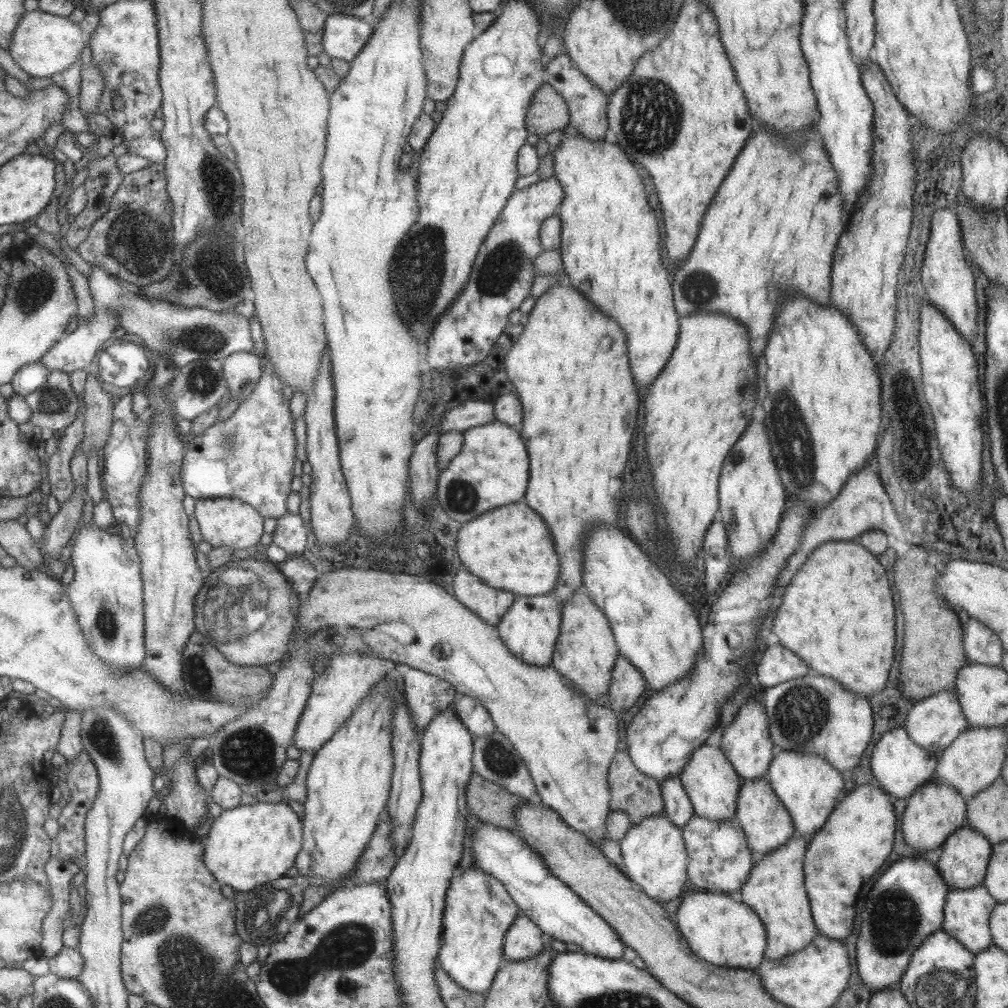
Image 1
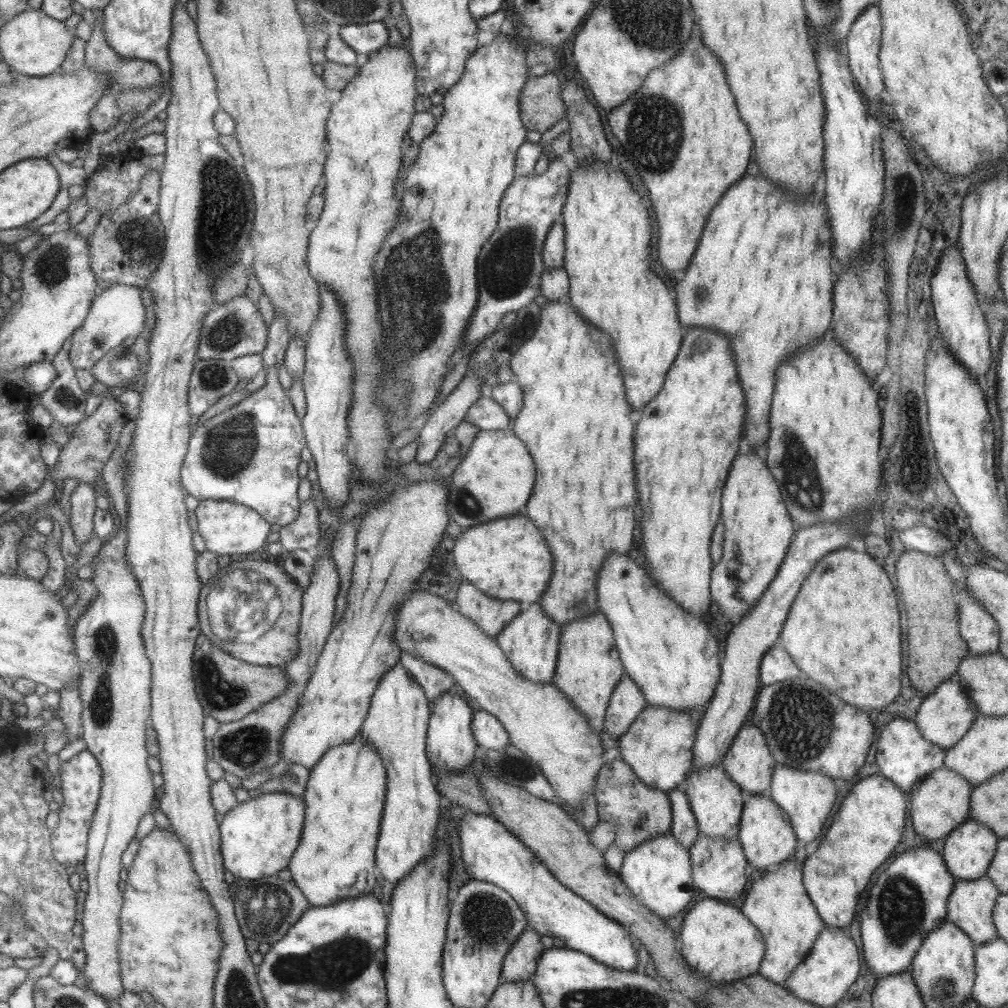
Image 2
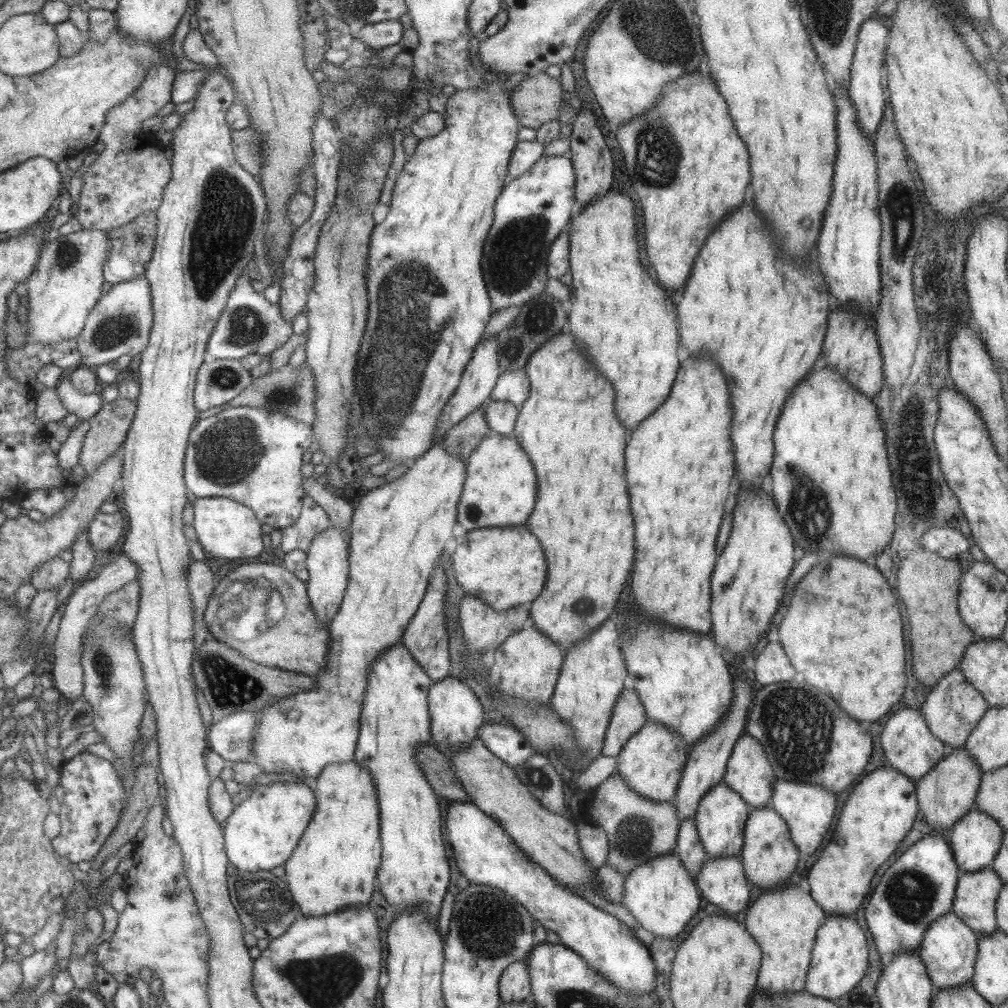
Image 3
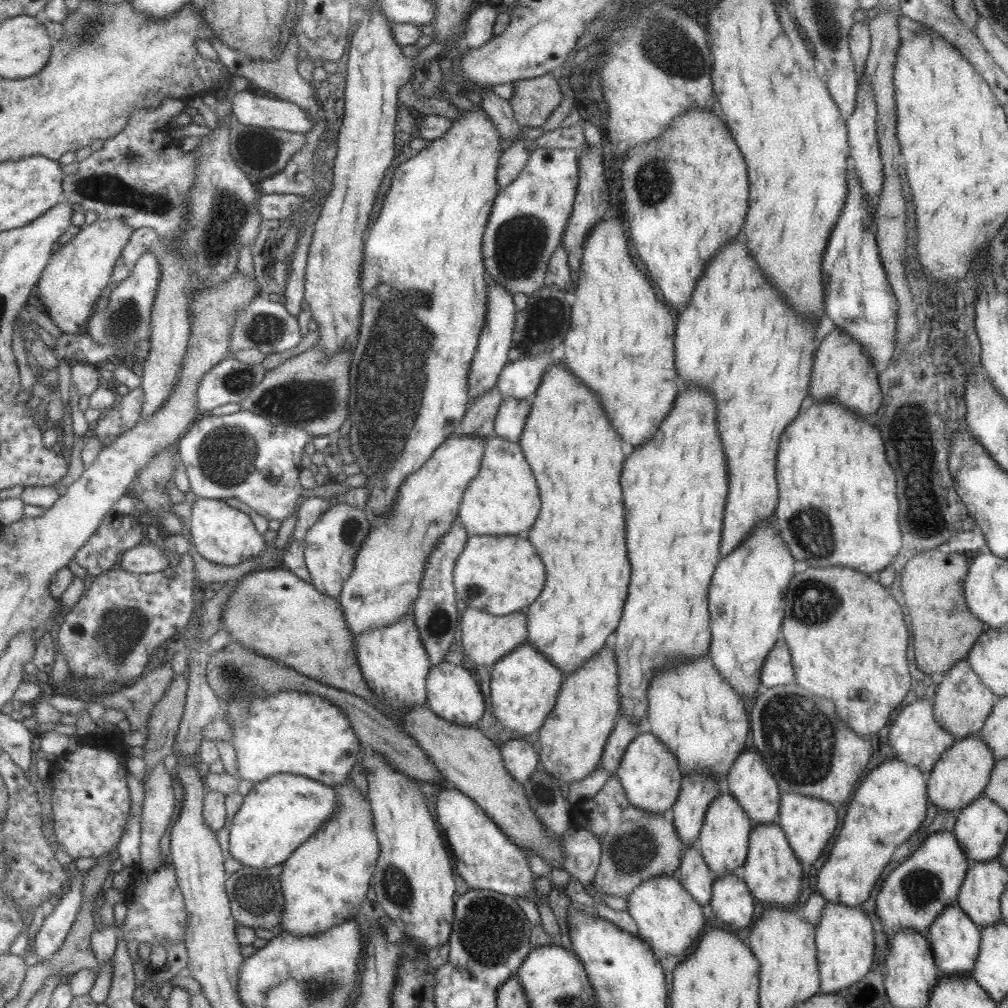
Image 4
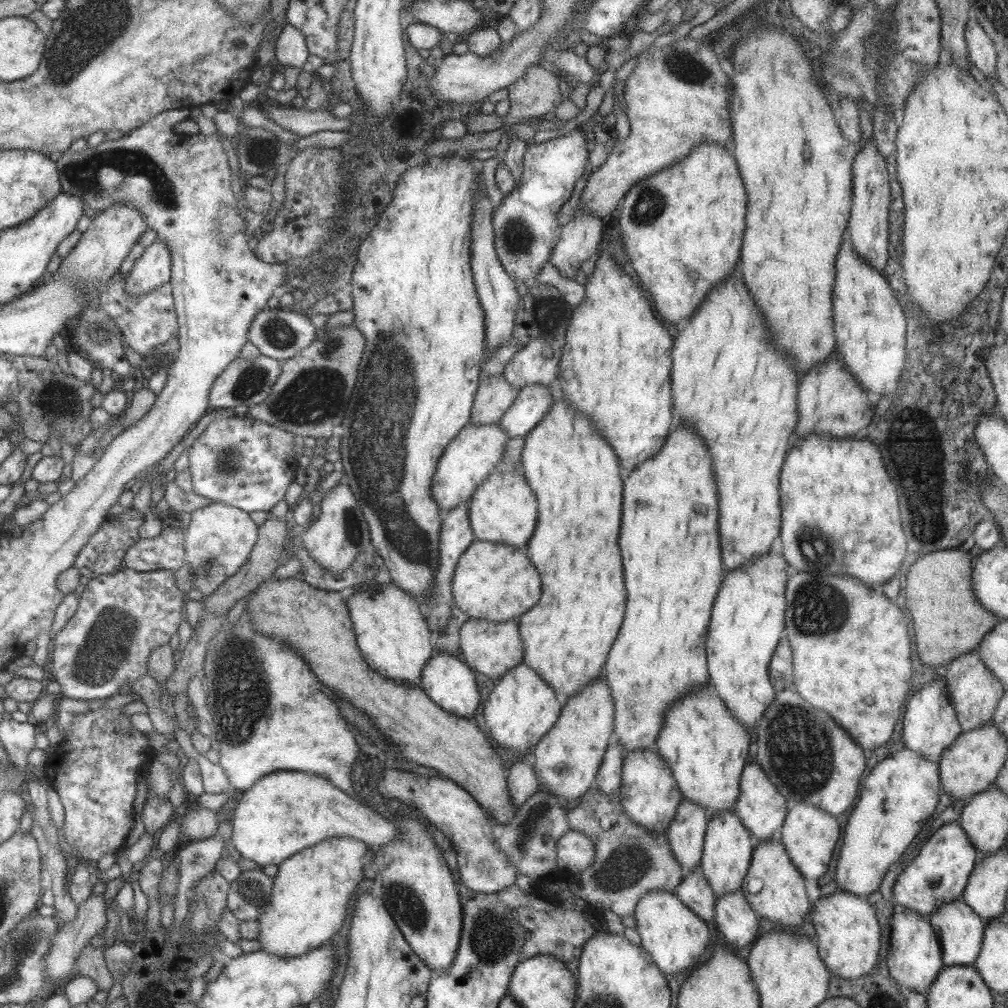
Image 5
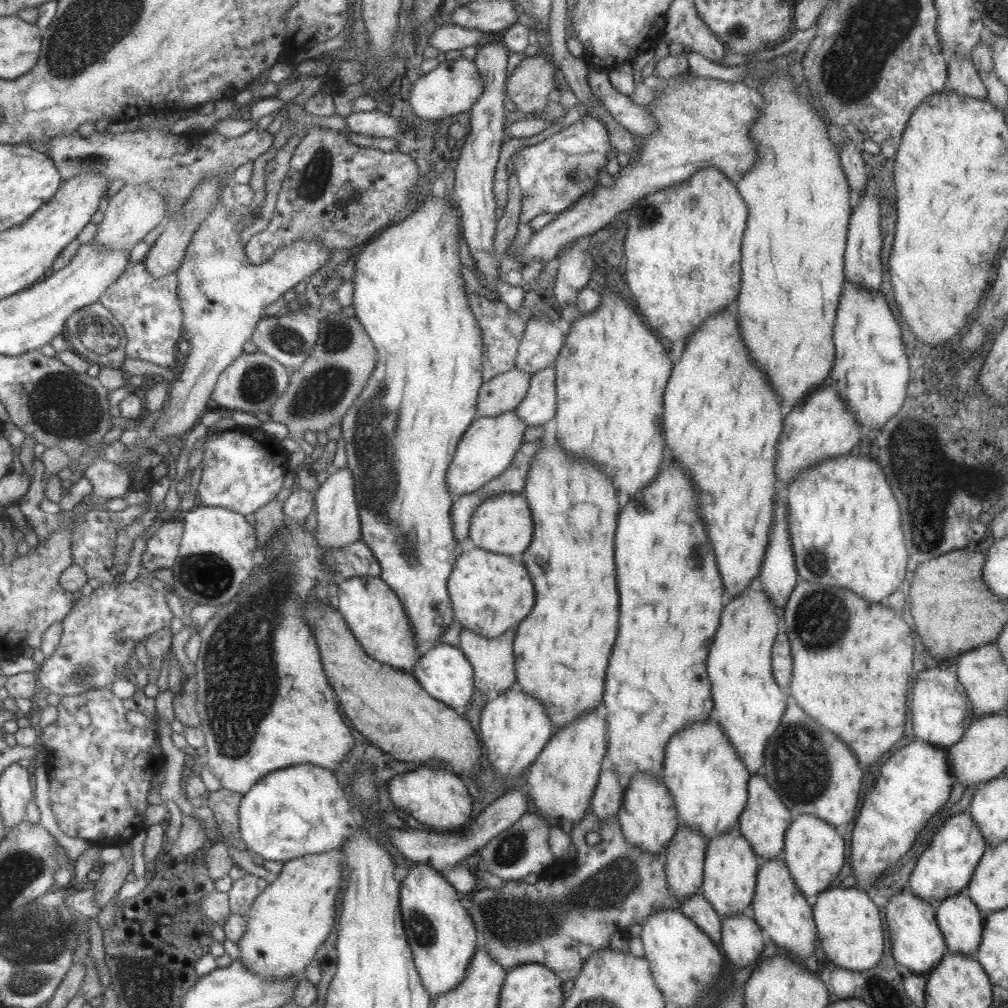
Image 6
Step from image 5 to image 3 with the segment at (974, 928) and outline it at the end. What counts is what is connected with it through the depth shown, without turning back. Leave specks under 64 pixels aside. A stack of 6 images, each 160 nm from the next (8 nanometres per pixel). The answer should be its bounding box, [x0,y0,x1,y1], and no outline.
[917,911,978,994]

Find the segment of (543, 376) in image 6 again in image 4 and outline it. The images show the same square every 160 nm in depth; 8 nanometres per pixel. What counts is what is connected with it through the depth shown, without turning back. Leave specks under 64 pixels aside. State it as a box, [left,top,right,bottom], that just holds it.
[493,398,529,443]

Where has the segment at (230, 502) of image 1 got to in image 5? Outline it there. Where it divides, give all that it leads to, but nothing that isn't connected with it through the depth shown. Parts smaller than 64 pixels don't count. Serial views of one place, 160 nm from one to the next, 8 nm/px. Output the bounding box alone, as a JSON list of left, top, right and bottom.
[184,502,258,598]

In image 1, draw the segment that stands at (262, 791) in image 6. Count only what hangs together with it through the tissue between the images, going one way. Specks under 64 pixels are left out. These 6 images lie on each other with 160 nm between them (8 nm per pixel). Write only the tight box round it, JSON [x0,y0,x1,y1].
[202,802,302,892]

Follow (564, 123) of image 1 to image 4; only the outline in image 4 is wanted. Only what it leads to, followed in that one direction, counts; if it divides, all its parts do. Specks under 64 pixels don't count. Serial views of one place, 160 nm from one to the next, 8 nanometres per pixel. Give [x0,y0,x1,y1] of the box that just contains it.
[508,72,561,128]

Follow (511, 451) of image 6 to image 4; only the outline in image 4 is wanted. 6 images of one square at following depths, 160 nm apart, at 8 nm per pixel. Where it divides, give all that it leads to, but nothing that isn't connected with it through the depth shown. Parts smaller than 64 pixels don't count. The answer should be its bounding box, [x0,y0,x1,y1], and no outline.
[338,436,484,638]

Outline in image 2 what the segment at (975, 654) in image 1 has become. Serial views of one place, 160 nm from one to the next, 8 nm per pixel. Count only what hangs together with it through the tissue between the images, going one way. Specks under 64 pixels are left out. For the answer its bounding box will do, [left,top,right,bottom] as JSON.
[959,587,999,654]

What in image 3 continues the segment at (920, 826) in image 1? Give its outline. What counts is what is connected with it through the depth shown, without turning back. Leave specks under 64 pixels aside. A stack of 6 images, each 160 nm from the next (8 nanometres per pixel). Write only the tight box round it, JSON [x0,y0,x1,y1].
[914,747,982,828]

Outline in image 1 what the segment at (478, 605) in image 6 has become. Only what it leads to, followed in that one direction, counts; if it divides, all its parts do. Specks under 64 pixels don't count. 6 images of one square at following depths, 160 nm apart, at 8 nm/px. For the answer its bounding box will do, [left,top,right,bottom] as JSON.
[456,500,559,596]

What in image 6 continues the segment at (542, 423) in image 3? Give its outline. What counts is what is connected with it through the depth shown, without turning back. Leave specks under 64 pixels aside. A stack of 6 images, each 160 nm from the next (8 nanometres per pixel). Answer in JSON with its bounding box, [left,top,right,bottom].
[512,443,619,730]

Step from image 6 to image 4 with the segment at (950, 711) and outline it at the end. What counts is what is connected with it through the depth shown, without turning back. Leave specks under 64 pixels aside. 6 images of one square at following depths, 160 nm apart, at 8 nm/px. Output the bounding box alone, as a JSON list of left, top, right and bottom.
[889,698,955,775]

